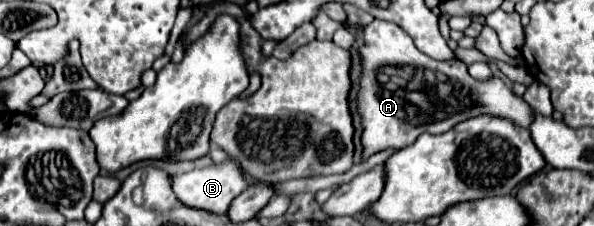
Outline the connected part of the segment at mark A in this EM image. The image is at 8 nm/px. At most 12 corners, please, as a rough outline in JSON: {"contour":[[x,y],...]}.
{"contour":[[374,19],[360,47],[364,157],[534,109],[498,77]]}

